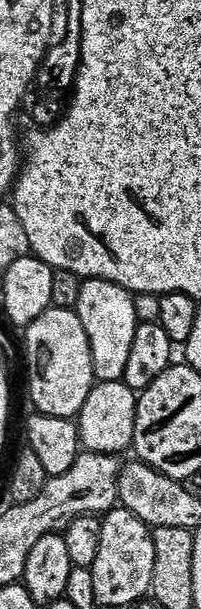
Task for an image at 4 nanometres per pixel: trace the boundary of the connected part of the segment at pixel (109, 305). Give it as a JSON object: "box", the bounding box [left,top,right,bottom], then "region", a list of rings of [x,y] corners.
{"box":[75,278,139,382],"region":[[[87,278],[80,285],[75,313],[89,341],[92,377],[95,376],[97,382],[118,382],[124,373],[125,357],[129,354],[133,333],[139,325],[137,310],[133,307],[134,295],[102,278]]]}

